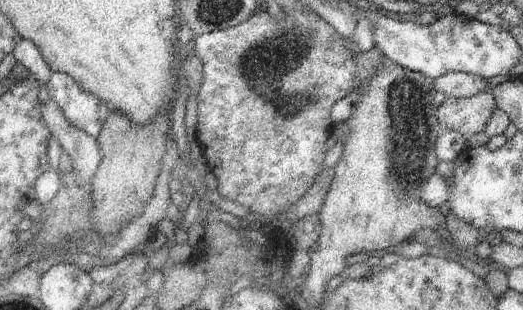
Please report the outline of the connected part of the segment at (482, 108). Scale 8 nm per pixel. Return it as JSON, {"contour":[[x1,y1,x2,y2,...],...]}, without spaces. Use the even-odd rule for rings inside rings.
{"contour":[[490,90,471,97,450,97,437,108,440,127,468,137,484,132,492,111,498,108]]}

